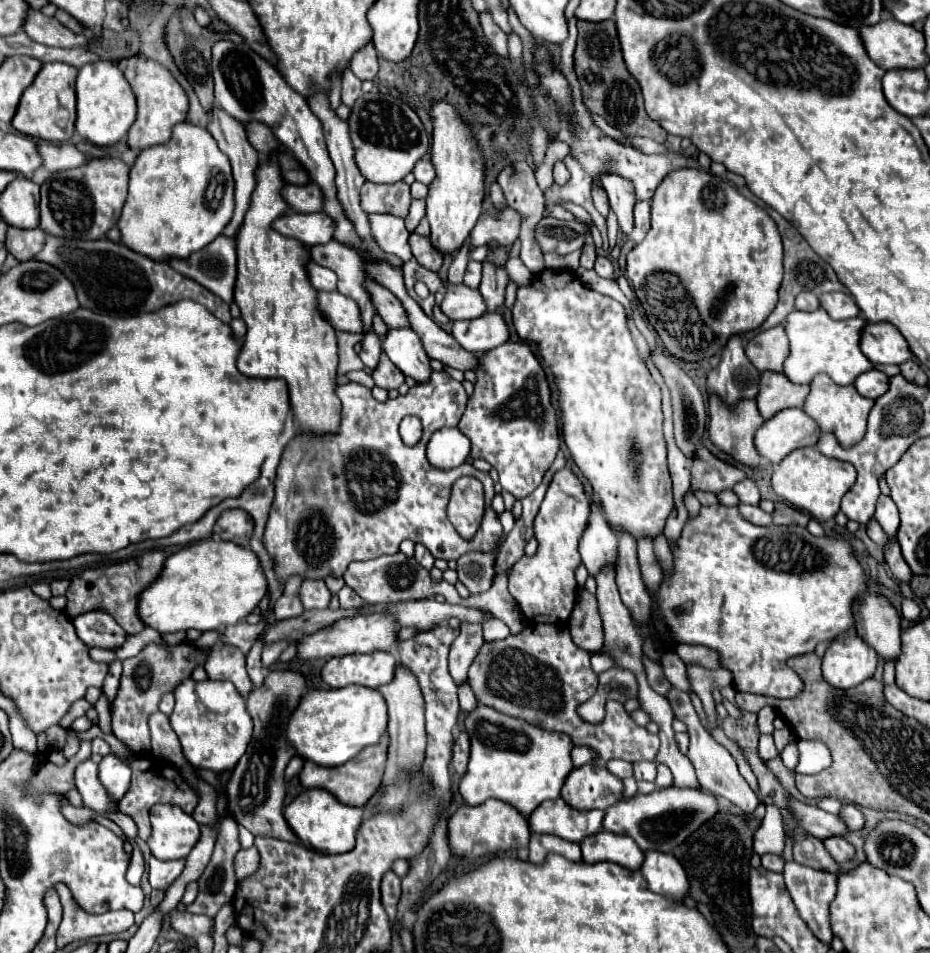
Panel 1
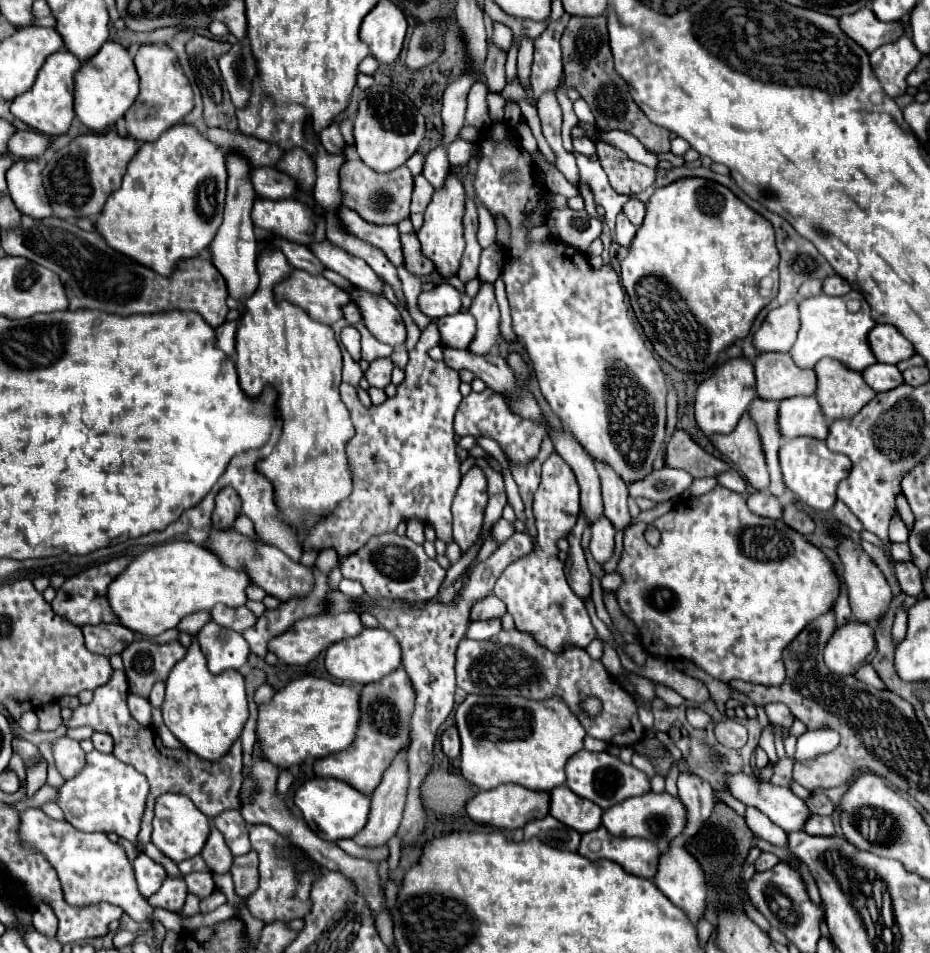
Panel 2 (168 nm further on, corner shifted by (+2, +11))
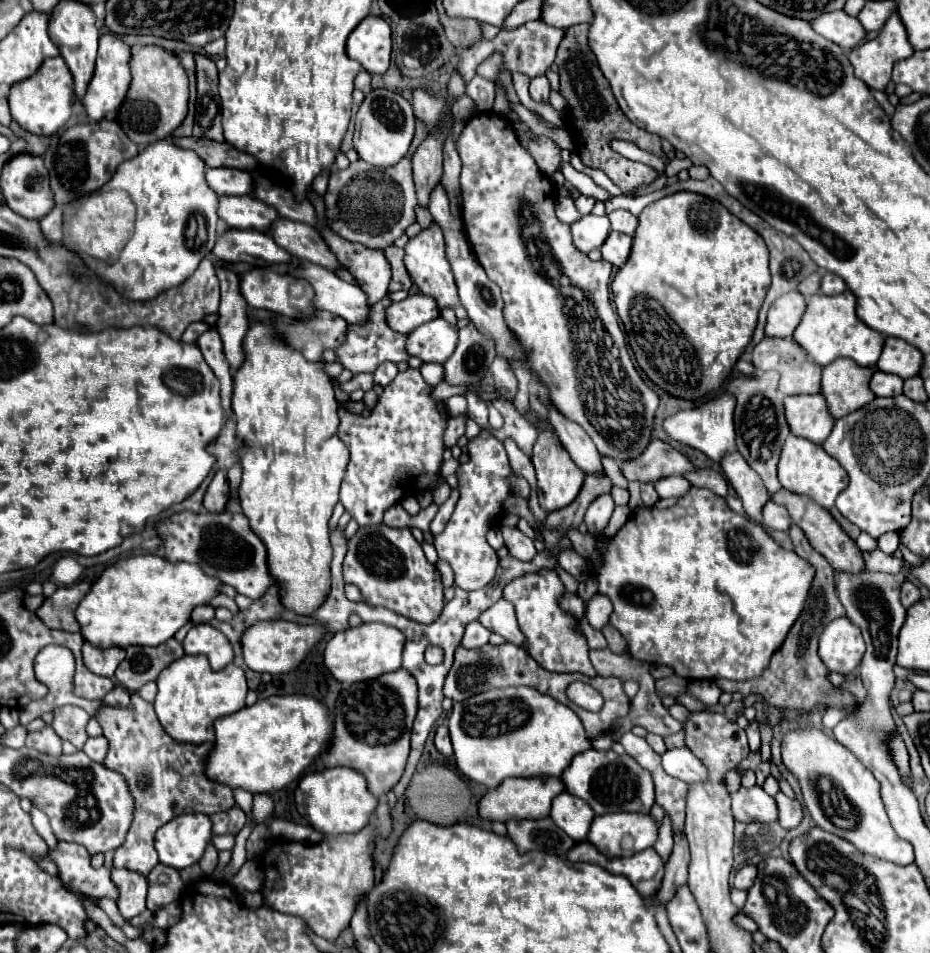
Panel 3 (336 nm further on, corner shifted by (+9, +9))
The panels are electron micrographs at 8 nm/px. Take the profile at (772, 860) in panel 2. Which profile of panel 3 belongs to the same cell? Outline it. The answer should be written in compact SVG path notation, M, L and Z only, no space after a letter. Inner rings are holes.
M749 864L749 866L743 866L741 870L735 872L735 878L733 878L733 888L737 890L749 890L755 882L755 876L757 876L757 868L755 864Z

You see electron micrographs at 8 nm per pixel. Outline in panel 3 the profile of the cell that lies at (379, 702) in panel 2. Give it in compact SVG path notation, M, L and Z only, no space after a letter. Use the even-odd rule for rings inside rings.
M403 668L343 688L335 704L335 730L331 746L327 752L321 754L325 768L355 768L367 778L367 786L375 796L387 794L403 776L417 710L417 680L409 676L409 672L405 672Z

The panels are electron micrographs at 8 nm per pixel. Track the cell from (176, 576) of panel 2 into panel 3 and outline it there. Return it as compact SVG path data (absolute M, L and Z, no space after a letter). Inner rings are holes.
M137 554L115 562L93 580L75 618L81 626L83 640L95 648L159 646L189 622L195 606L217 596L219 586L219 580L203 576L203 572L189 562L171 564L157 554Z

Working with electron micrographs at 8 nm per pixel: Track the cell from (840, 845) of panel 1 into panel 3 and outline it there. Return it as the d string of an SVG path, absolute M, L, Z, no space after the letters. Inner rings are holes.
M783 792L775 794L775 802L777 802L777 822L787 830L795 828L801 822L801 816L803 816L801 802L787 798Z

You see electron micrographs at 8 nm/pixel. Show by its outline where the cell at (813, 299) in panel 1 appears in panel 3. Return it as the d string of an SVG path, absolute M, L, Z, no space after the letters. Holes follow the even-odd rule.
M813 272L799 284L799 290L803 292L803 296L813 296L819 292L819 284L821 284L821 272Z

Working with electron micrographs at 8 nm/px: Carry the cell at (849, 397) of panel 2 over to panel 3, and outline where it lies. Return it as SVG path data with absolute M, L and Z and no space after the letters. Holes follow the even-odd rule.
M849 358L835 360L823 368L821 394L825 396L833 418L847 416L875 398L869 388L873 372L875 368L863 368Z

